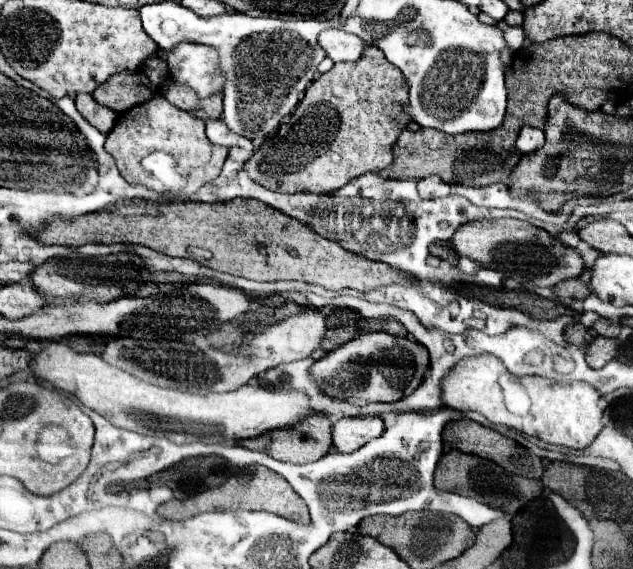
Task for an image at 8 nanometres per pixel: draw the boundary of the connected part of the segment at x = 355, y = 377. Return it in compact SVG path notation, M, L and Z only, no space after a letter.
M364 332L344 346L328 352L324 358L314 362L310 374L316 384L330 396L348 400L354 406L370 402L396 402L424 380L428 372L428 352L422 344L392 336L386 332Z

